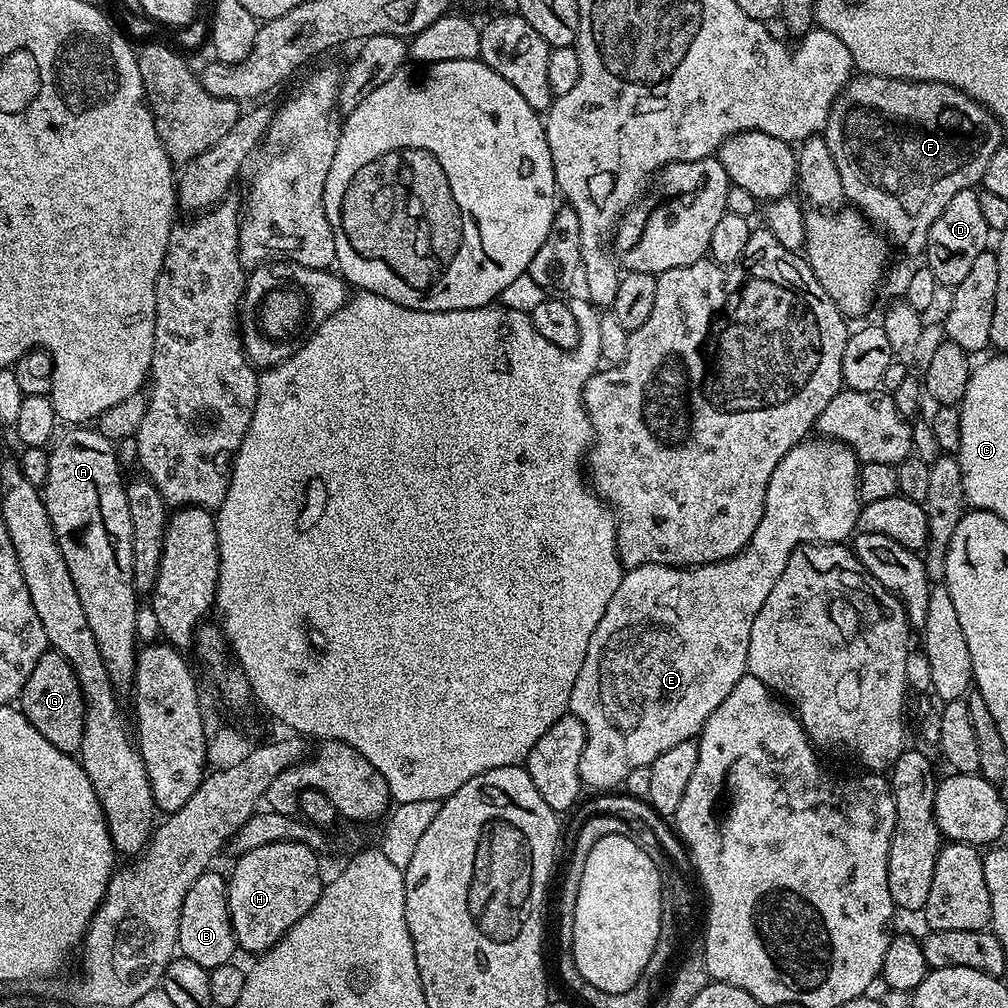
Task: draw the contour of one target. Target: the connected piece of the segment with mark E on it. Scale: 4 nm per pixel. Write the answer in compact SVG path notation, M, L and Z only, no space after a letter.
M827 438L805 439L796 444L782 458L782 462L774 470L770 478L770 486L766 490L766 502L762 522L758 522L758 530L750 538L747 546L737 556L729 560L719 560L713 564L697 564L682 568L671 568L669 564L647 564L625 571L624 577L618 582L618 590L614 590L614 598L610 598L610 606L606 606L606 614L602 614L602 622L594 626L594 634L590 634L590 646L586 646L586 658L582 662L582 670L578 670L578 678L574 678L574 690L570 690L568 712L576 716L584 727L584 749L580 759L580 778L585 785L596 790L612 790L623 785L630 770L646 768L670 746L678 746L678 742L699 737L704 724L722 706L726 694L738 686L740 679L748 670L748 651L750 650L750 626L754 626L754 618L758 618L758 610L762 610L762 602L766 602L770 590L774 590L774 582L782 578L782 570L790 558L790 554L800 544L839 544L847 541L857 531L856 519L862 507L860 495L856 493L856 477L858 461L856 455L847 444L842 444Z

